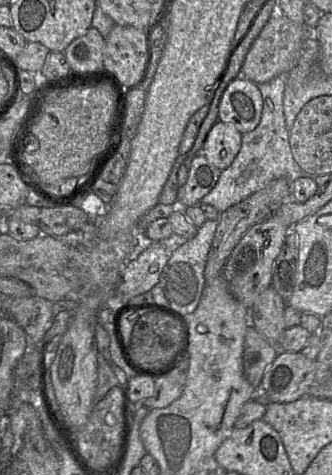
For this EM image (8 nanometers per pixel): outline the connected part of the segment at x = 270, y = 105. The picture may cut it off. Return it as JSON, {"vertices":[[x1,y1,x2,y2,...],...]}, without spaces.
{"vertices":[[282,74,269,82,258,84,263,97,260,123,253,131,242,134,240,151,232,164,221,171,215,187,201,199,201,204,212,205,222,213,275,179,285,178,293,182,306,175,296,163,290,147,290,129,286,126,283,106,286,83,287,74]]}

